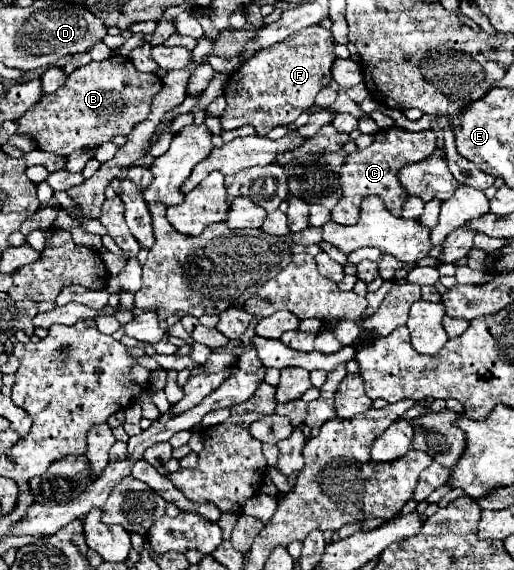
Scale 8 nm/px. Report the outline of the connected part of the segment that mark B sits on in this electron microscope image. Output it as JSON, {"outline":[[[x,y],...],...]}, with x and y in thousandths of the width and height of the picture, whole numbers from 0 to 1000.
{"outline":[[[222,95],[210,105],[148,119],[117,158],[89,165],[31,214],[35,232],[62,239],[78,263],[113,274],[136,274],[148,263],[179,263],[222,239],[249,239],[257,221],[288,204],[296,172],[311,154],[315,144],[304,130],[272,126],[245,98]]]}

